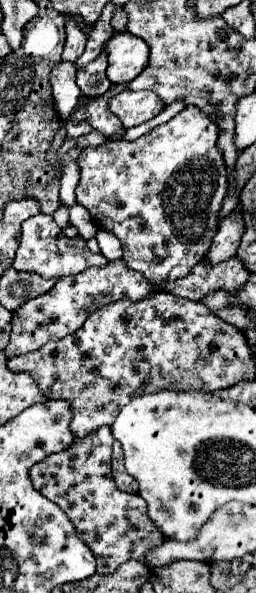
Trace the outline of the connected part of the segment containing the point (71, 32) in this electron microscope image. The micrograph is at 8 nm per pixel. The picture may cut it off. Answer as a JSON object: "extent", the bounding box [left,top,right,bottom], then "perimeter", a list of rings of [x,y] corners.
{"extent":[62,21,86,63],"perimeter":[[[66,21],[66,43],[62,51],[62,61],[74,63],[86,47],[86,35],[76,27],[74,21]]]}

